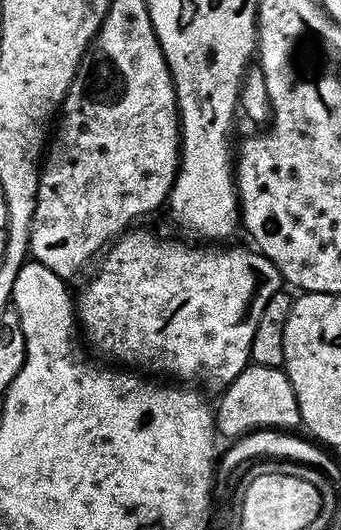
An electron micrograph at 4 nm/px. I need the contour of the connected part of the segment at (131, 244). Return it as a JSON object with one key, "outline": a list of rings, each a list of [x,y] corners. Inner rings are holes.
{"outline":[[[129,229],[127,232],[119,235],[107,247],[106,253],[99,259],[99,262],[101,262],[100,267],[96,270],[96,275],[85,284],[80,298],[78,294],[78,297],[75,299],[76,317],[83,337],[84,334],[88,337],[89,344],[98,353],[109,354],[116,362],[125,362],[123,364],[125,367],[135,368],[140,372],[153,370],[156,374],[169,374],[172,377],[169,379],[172,380],[201,378],[210,389],[216,390],[215,392],[223,391],[224,387],[230,385],[252,362],[250,344],[254,344],[254,332],[258,329],[258,320],[262,320],[262,308],[266,308],[266,300],[270,300],[270,296],[274,296],[282,289],[282,279],[278,268],[265,254],[261,254],[252,248],[243,250],[240,246],[228,246],[232,244],[208,244],[206,245],[208,247],[202,246],[204,244],[187,246],[184,242],[175,242],[172,238],[155,238],[148,230],[136,229]]]}

